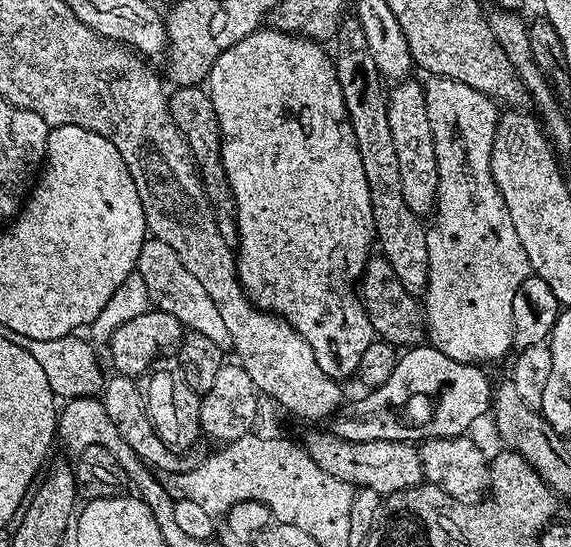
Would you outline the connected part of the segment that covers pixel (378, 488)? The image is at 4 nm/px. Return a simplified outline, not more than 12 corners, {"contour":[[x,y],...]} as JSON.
{"contour":[[309,432],[325,473],[395,497],[424,482],[412,444]]}

